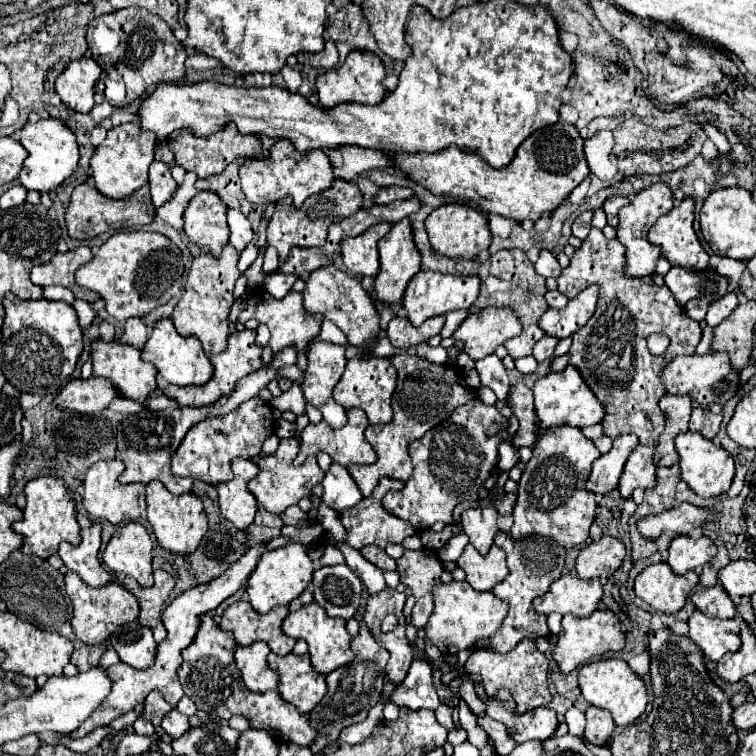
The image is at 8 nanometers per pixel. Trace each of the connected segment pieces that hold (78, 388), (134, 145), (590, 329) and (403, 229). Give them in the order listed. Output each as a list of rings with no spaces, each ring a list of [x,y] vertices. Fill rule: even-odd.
[[[71,379],[67,387],[55,397],[53,407],[77,413],[95,413],[103,411],[115,399],[115,395],[115,387],[105,379]]]
[[[139,121],[123,123],[119,127],[113,127],[107,133],[107,139],[95,149],[91,157],[91,175],[95,179],[95,187],[99,193],[111,197],[111,199],[125,199],[133,191],[141,189],[149,181],[149,165],[153,163],[153,149],[157,145],[157,137],[153,131],[141,129]]]
[[[593,227],[587,239],[583,239],[581,247],[573,253],[571,263],[557,277],[557,289],[565,293],[583,291],[593,283],[599,287],[595,315],[573,335],[569,365],[579,367],[585,383],[595,391],[597,399],[605,403],[605,435],[615,439],[623,433],[635,433],[639,437],[639,447],[627,459],[627,467],[619,479],[621,497],[631,499],[637,487],[653,489],[657,485],[653,451],[665,427],[663,411],[659,409],[659,399],[667,393],[663,371],[677,355],[695,353],[701,341],[701,327],[685,313],[665,285],[657,287],[651,277],[627,277],[625,261],[625,247],[619,243],[619,239],[607,239],[601,229]],[[651,333],[665,333],[671,339],[663,355],[653,355],[649,351],[647,337]]]
[[[403,219],[391,227],[391,231],[379,239],[379,273],[375,275],[375,285],[373,285],[373,297],[381,301],[383,305],[395,305],[403,299],[407,283],[411,277],[421,269],[421,255],[413,243],[413,233],[411,233],[411,221]]]

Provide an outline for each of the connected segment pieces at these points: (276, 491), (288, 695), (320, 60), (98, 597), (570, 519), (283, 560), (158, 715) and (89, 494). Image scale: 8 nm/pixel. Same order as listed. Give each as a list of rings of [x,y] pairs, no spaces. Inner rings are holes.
[[[289,437],[289,439],[281,439],[281,445],[273,455],[265,455],[259,459],[261,473],[249,481],[249,491],[253,491],[257,501],[269,513],[281,515],[289,505],[297,505],[299,499],[309,497],[313,487],[323,481],[325,473],[321,471],[321,467],[317,465],[317,459],[313,455],[307,457],[307,461],[303,465],[299,465],[299,467],[293,465],[293,459],[297,457],[297,453],[299,453],[299,441],[295,437]]]
[[[269,653],[269,667],[273,667],[281,681],[279,693],[285,701],[293,703],[301,713],[309,713],[327,693],[325,675],[311,667],[309,655],[275,655]]]
[[[327,39],[325,49],[321,53],[297,53],[299,63],[303,65],[311,65],[311,67],[325,67],[325,69],[333,69],[339,61],[339,51],[335,47],[335,43],[331,39]]]
[[[77,573],[65,575],[65,589],[73,601],[73,631],[83,643],[107,643],[121,625],[131,623],[139,615],[139,603],[135,595],[131,595],[119,583],[109,583],[107,587],[89,587]]]
[[[559,425],[539,435],[533,445],[533,457],[525,465],[519,481],[511,539],[521,541],[529,535],[543,535],[557,541],[567,551],[577,545],[585,545],[597,507],[595,493],[587,491],[585,483],[591,473],[591,463],[599,455],[601,453],[593,441],[587,439],[579,427]]]
[[[289,543],[285,547],[267,551],[259,561],[261,563],[257,565],[257,569],[251,573],[251,577],[247,581],[247,585],[249,585],[247,593],[249,593],[249,601],[251,601],[253,609],[261,615],[269,613],[277,605],[289,605],[311,585],[313,561],[311,561],[305,545]]]
[[[151,691],[143,703],[143,717],[151,721],[155,727],[161,727],[163,713],[169,713],[173,707],[163,699],[159,691]]]
[[[119,459],[101,460],[89,467],[85,481],[83,481],[83,507],[87,513],[95,519],[105,519],[113,525],[121,525],[121,521],[137,519],[145,513],[147,501],[145,501],[145,485],[143,483],[131,483],[121,485],[117,481],[119,473],[123,473],[124,463]]]

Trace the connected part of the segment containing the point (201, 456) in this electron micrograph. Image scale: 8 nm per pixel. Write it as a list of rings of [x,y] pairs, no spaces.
[[[255,397],[251,401],[241,403],[229,415],[207,417],[197,425],[193,425],[173,455],[171,471],[177,477],[191,477],[191,479],[205,481],[209,485],[219,485],[233,477],[231,461],[235,457],[243,457],[243,459],[259,457],[263,441],[269,435],[273,435],[273,431],[275,431],[275,417],[271,413],[271,405],[261,397]]]

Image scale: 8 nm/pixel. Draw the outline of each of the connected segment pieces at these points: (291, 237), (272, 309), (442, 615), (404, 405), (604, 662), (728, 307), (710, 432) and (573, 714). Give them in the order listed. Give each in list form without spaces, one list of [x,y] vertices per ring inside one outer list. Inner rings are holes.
[[[335,179],[329,189],[321,191],[317,195],[311,195],[303,203],[301,209],[293,207],[291,197],[283,197],[275,205],[275,213],[269,219],[267,243],[277,249],[279,263],[283,263],[293,245],[299,245],[299,247],[323,247],[323,243],[327,243],[329,225],[339,223],[339,221],[355,215],[361,207],[363,207],[363,193],[359,191],[359,187],[353,181],[345,181],[345,179]]]
[[[255,287],[255,289],[249,293],[247,307],[245,307],[243,313],[239,315],[239,323],[247,323],[249,319],[257,319],[259,323],[265,323],[265,325],[269,327],[269,331],[271,331],[269,345],[273,347],[273,353],[277,353],[277,351],[281,351],[281,349],[287,347],[287,345],[307,347],[307,345],[319,335],[323,315],[313,315],[313,313],[309,313],[309,311],[303,307],[301,295],[295,293],[295,291],[291,291],[291,293],[285,295],[283,299],[275,299],[275,297],[271,297],[263,287]]]
[[[451,581],[449,585],[439,585],[433,591],[435,609],[425,625],[425,639],[433,643],[441,653],[459,653],[469,649],[475,641],[491,637],[509,613],[509,605],[495,599],[491,591],[479,593],[467,581]]]
[[[395,355],[391,363],[399,375],[397,389],[393,393],[393,421],[387,425],[369,425],[365,429],[365,437],[375,447],[379,459],[371,465],[351,464],[351,467],[347,467],[347,471],[351,473],[351,477],[355,477],[355,483],[359,485],[365,497],[373,493],[381,477],[395,477],[407,481],[413,473],[407,445],[415,439],[421,439],[429,429],[449,419],[457,407],[477,397],[475,389],[471,389],[465,383],[465,373],[449,363],[437,365],[419,355]]]
[[[601,659],[583,665],[579,671],[579,689],[591,705],[611,711],[613,721],[623,727],[635,723],[647,707],[647,687],[623,659]]]
[[[739,291],[727,293],[725,297],[721,297],[719,301],[715,301],[715,303],[709,305],[709,311],[707,311],[705,321],[709,323],[709,327],[717,327],[717,321],[727,319],[737,305],[739,305]]]
[[[695,407],[691,413],[691,421],[689,421],[689,429],[701,433],[707,439],[713,439],[719,433],[719,425],[721,425],[721,415],[711,413],[707,407]]]
[[[571,707],[565,713],[565,721],[569,723],[569,733],[571,735],[583,735],[583,731],[585,731],[585,715],[577,707]]]

